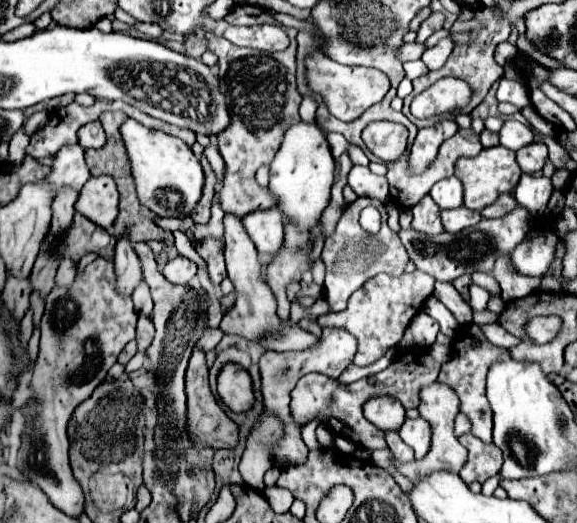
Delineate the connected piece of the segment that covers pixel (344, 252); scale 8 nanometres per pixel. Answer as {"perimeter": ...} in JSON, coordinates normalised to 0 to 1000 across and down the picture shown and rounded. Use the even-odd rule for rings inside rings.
{"perimeter":[[[620,379],[617,386],[603,390],[582,428],[582,440],[565,451],[565,467],[558,478],[558,497],[565,505],[565,539],[562,539],[562,566],[565,577],[572,581],[575,597],[593,597],[600,593],[600,577],[610,558],[617,558],[624,547],[631,547],[641,532],[669,520],[676,528],[693,528],[700,520],[700,509],[707,501],[707,486],[690,455],[686,444],[679,444],[669,432],[669,398],[662,386],[641,382],[641,379]],[[634,394],[652,394],[662,409],[662,436],[655,447],[638,447],[634,440],[624,436],[620,417],[627,398]]]}

